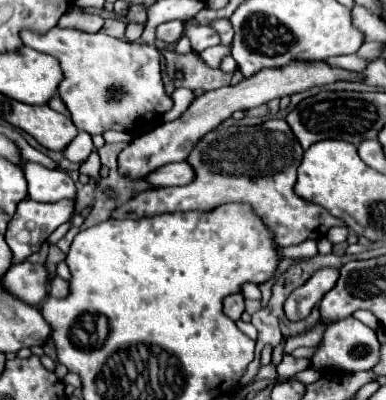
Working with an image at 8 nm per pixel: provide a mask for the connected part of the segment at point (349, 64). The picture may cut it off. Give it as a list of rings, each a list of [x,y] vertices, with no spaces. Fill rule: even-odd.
[[[353,54],[353,56],[327,58],[325,62],[331,62],[331,66],[339,66],[339,68],[343,68],[343,70],[355,70],[355,72],[359,72],[359,70],[363,70],[363,68],[367,66],[367,62],[361,60],[361,58],[357,58],[355,54]]]

